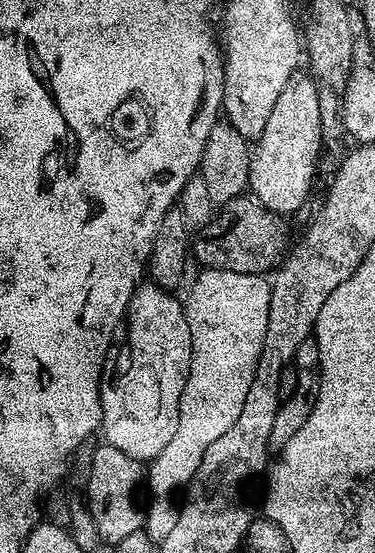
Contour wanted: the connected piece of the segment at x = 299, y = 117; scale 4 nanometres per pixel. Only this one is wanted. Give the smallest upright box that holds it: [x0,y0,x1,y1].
[249,76,324,215]

